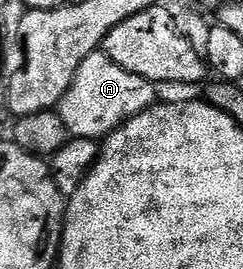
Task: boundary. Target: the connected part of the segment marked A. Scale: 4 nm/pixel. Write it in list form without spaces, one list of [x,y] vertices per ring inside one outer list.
[[[103,51],[88,55],[79,65],[73,78],[57,106],[57,112],[64,123],[68,136],[76,139],[102,140],[126,123],[133,116],[146,111],[157,101],[156,84],[128,73],[122,66],[116,65]]]

